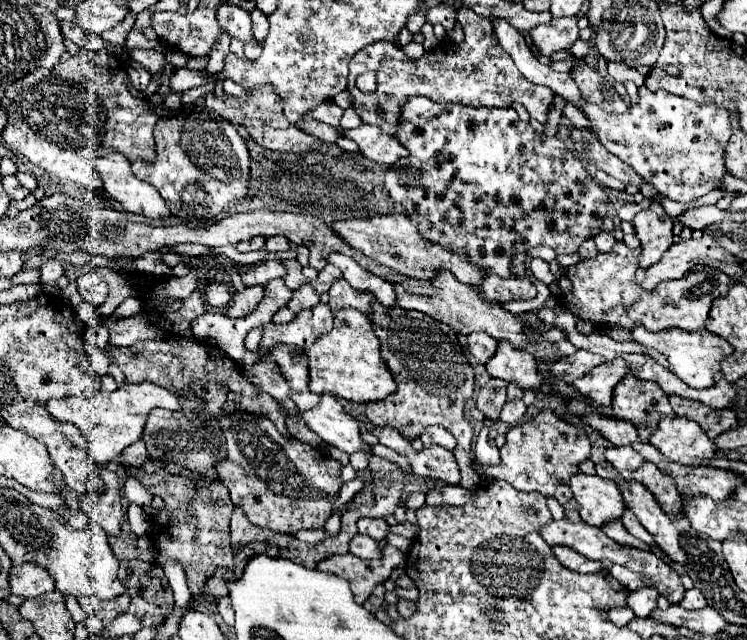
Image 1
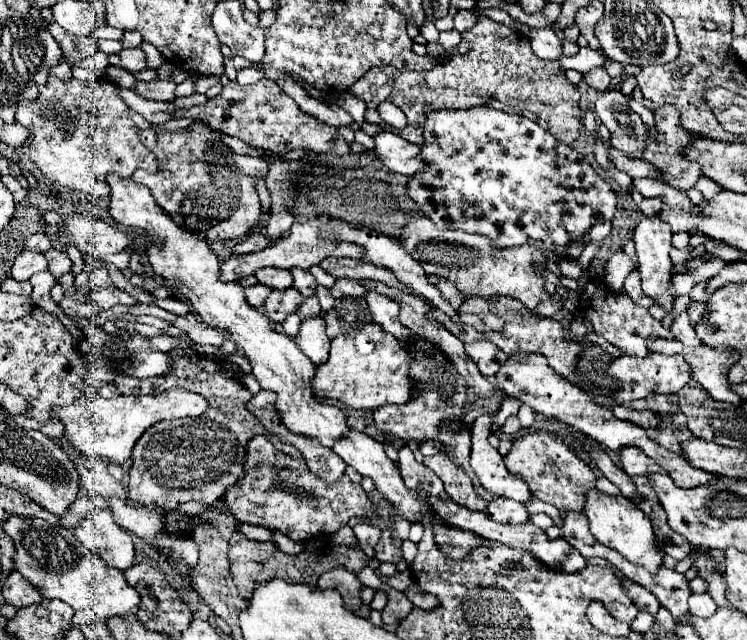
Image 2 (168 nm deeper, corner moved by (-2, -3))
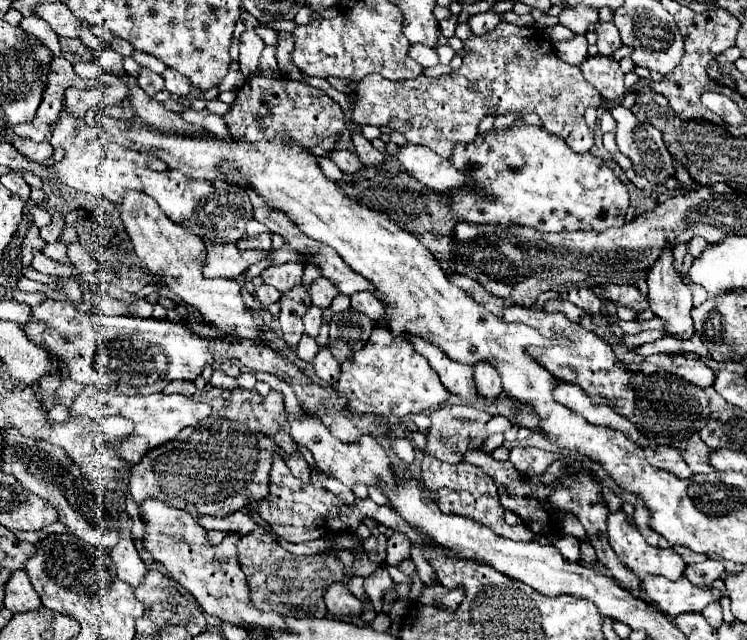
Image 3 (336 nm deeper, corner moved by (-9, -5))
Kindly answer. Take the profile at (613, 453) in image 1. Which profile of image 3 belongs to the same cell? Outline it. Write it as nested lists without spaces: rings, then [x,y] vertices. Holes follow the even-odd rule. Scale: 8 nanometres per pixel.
[[[658,446],[656,450],[644,448],[644,454],[646,454],[646,460],[648,460],[652,466],[670,470],[672,474],[676,474],[676,476],[680,476],[680,478],[688,478],[688,476],[694,474],[694,472],[690,470],[690,466],[686,464],[686,460],[682,458],[682,452],[680,452],[678,448],[672,448],[672,446]]]

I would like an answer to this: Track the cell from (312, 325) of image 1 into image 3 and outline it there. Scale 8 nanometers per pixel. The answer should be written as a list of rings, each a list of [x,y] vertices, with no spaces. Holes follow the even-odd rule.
[[[322,348],[322,350],[316,354],[312,366],[314,366],[318,378],[322,378],[324,382],[328,382],[328,384],[332,384],[332,386],[336,384],[336,380],[338,380],[338,376],[340,376],[340,364],[338,364],[338,362],[334,360],[334,356],[330,354],[330,348]]]

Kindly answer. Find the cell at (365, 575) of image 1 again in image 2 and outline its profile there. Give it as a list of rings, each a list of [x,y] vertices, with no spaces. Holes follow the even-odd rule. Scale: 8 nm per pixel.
[[[337,566],[337,568],[321,574],[317,586],[339,590],[341,596],[343,596],[343,600],[345,600],[345,606],[351,612],[357,612],[359,606],[363,604],[361,602],[361,588],[363,588],[363,584],[357,578],[357,574],[349,572],[345,566]]]

